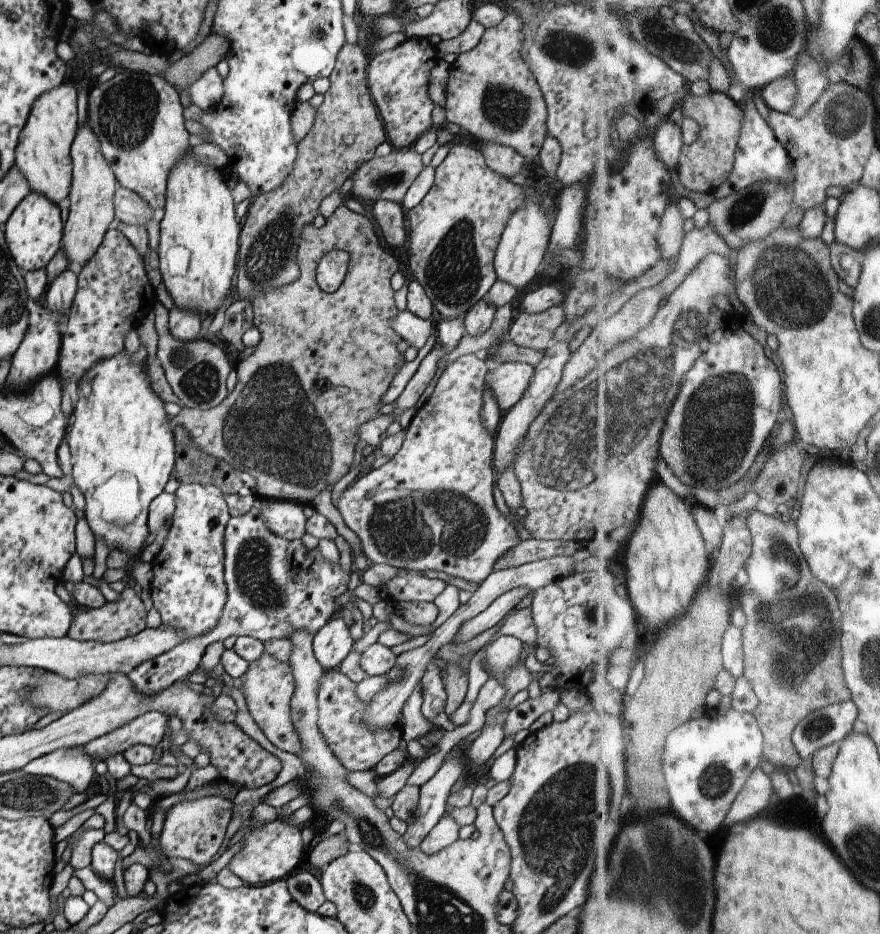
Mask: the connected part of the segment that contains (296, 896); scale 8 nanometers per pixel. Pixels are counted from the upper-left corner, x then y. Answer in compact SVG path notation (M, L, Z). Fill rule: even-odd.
M309 867L294 870L285 878L290 896L302 907L311 913L324 904L323 888L317 872Z

